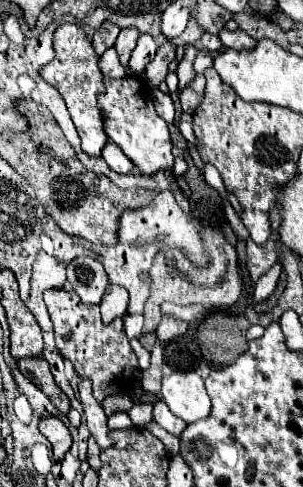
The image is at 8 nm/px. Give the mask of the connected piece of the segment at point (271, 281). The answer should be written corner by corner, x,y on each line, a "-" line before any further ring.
278,261
276,265
272,265
272,269
268,269
268,271
256,281
256,289
254,289
254,297
252,297
254,303
264,301
266,297
270,297
270,293
272,293
274,287
276,287
276,281
278,281
280,271
282,271
282,261

